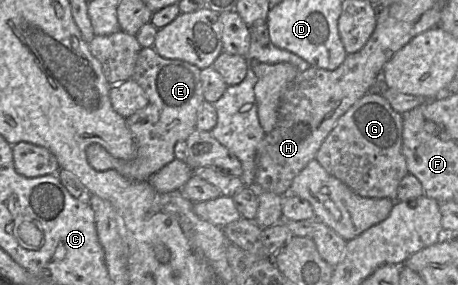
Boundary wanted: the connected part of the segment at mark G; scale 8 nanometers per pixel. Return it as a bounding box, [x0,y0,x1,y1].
[316,90,409,201]

